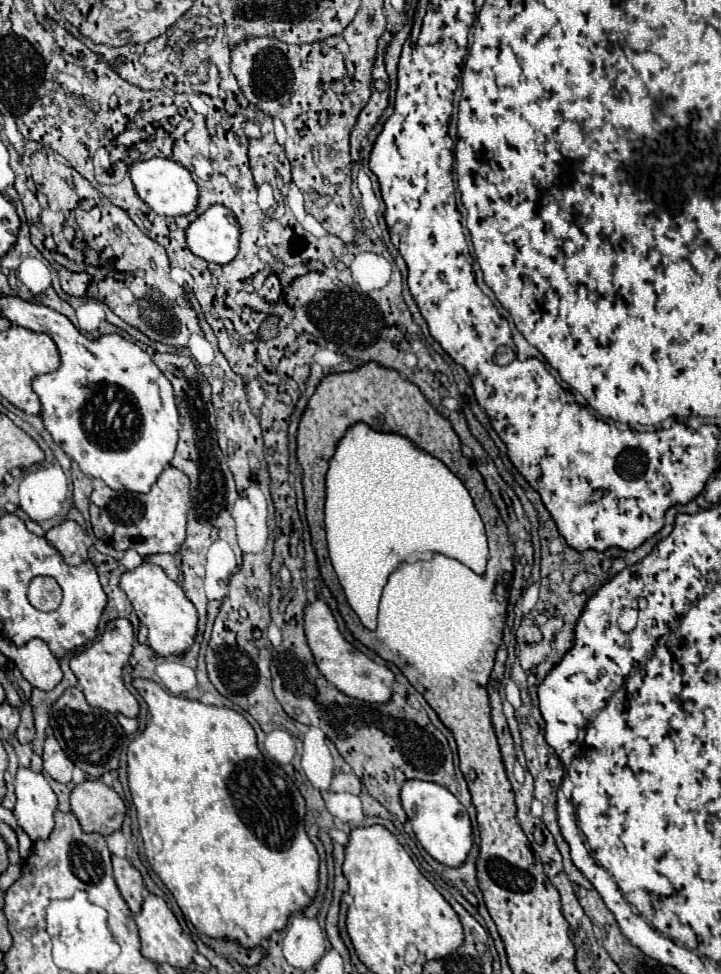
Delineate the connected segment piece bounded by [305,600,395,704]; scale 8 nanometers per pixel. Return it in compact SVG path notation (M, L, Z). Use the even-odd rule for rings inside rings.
M317 600L313 604L307 604L307 608L305 608L305 636L307 636L309 648L313 652L313 658L315 658L319 672L327 678L327 682L337 686L337 690L341 690L343 694L347 694L351 698L365 700L365 702L375 702L375 704L389 702L391 692L393 692L393 684L395 684L395 674L385 664L373 662L369 656L365 656L361 650L357 650L353 644L349 644L343 638L335 616L325 602Z

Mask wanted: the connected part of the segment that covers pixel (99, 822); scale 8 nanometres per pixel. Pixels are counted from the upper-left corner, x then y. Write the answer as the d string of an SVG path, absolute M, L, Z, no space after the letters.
M85 780L83 784L79 784L73 790L71 810L77 816L77 820L81 822L85 832L97 832L101 836L107 836L107 834L113 834L113 832L121 830L121 824L123 824L125 812L127 812L123 800L119 798L119 794L113 788L101 784L99 780Z

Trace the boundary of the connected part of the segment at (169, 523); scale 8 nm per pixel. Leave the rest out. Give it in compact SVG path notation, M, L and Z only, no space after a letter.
M167 466L147 494L119 492L99 484L91 494L91 524L95 536L115 550L123 552L127 548L133 548L141 556L163 552L175 554L185 540L185 522L189 508L189 478L181 470Z

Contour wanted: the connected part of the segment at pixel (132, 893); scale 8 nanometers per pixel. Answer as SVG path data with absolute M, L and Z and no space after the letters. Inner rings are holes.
M113 856L113 874L115 874L115 882L117 888L123 896L123 900L127 902L127 906L131 908L133 914L141 912L141 902L143 902L143 878L139 874L139 870L127 860L127 858L119 858Z

